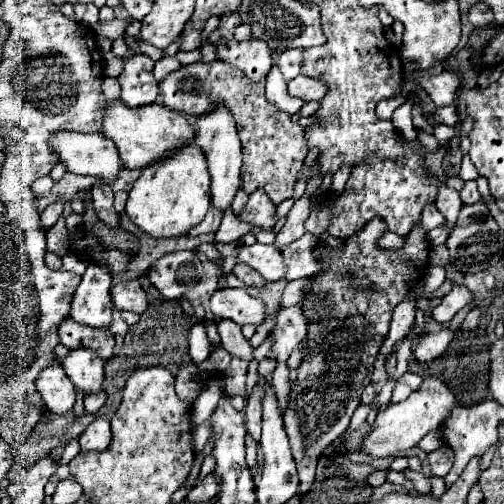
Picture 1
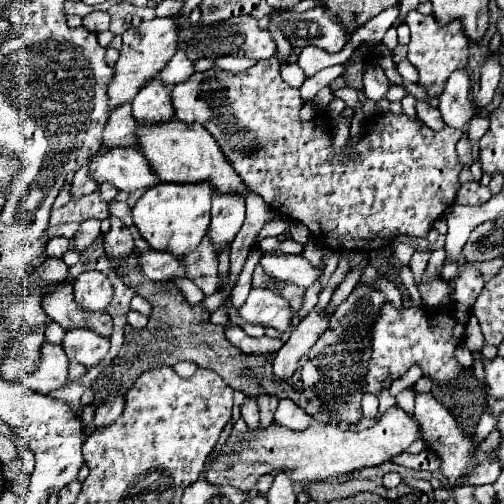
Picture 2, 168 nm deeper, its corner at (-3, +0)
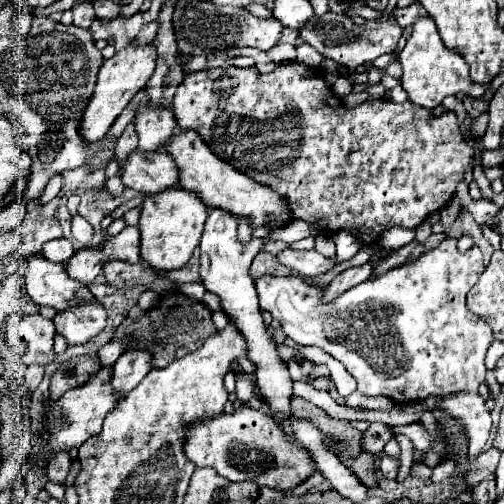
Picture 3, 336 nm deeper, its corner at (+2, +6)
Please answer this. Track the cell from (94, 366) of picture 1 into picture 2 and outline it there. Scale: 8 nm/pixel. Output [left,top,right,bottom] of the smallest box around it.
[63,328,109,368]

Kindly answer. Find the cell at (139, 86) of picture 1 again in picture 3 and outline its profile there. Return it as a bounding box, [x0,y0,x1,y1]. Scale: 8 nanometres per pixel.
[136,104,176,152]

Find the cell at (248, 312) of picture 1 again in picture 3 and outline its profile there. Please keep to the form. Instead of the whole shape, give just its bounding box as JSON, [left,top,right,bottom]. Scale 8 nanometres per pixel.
[256,236,494,468]

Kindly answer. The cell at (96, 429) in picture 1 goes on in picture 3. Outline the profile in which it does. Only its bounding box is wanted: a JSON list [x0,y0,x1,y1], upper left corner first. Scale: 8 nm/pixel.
[112,350,150,396]

